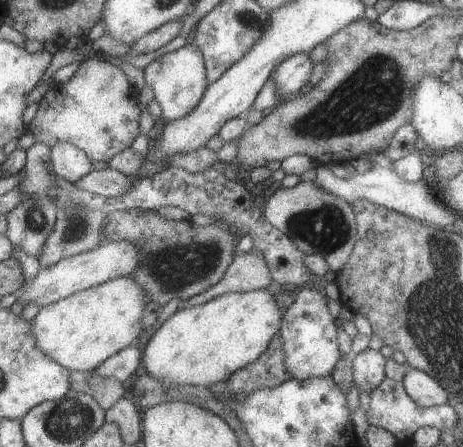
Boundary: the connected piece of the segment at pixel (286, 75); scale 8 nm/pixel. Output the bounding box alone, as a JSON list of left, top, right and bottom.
[271,52,313,94]

